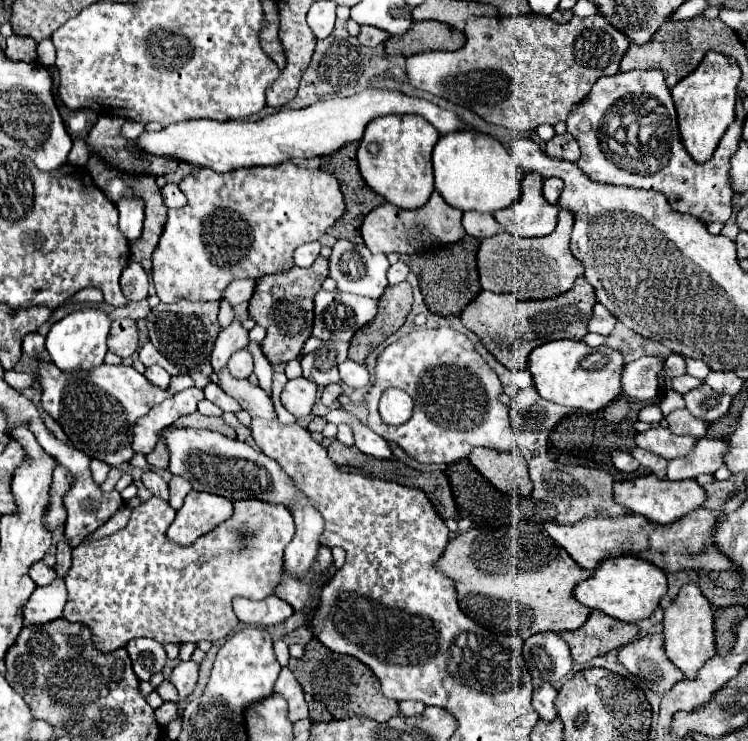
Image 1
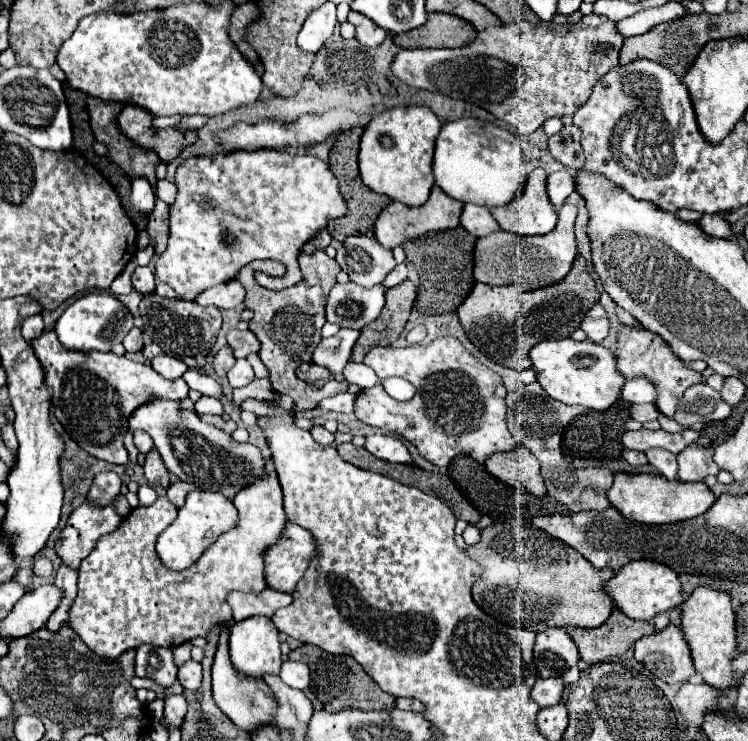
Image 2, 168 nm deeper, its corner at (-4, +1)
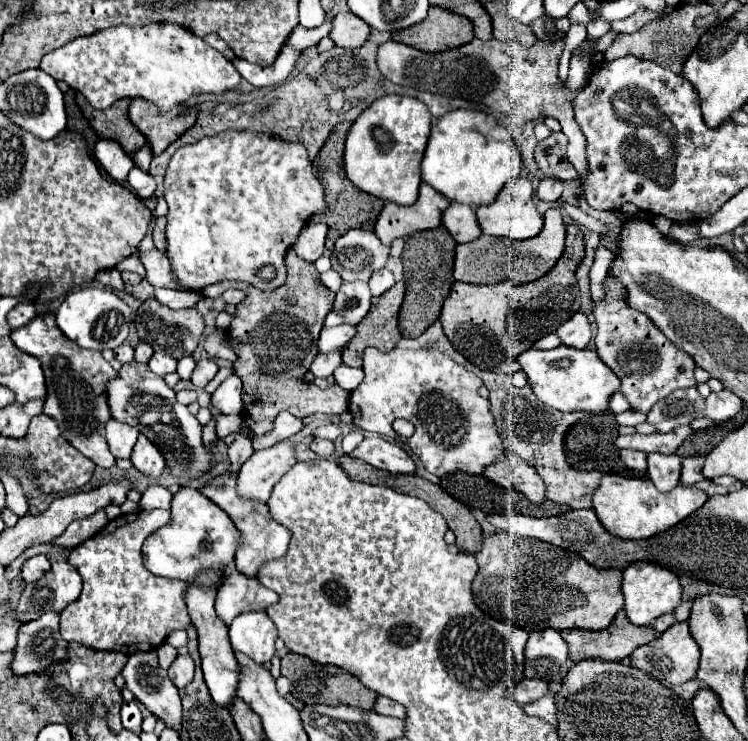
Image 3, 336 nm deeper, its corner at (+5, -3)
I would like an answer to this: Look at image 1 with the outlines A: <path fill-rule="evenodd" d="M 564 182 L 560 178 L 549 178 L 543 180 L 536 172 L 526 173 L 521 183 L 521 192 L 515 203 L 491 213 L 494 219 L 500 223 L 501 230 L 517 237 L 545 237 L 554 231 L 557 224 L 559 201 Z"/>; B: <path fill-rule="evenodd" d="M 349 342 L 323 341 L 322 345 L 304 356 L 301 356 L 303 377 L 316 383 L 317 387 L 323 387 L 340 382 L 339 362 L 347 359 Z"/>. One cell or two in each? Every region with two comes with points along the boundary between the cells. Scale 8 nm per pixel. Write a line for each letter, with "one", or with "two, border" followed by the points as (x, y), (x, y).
A: two, border (543, 180), (543, 196), (549, 202), (556, 205)
B: one

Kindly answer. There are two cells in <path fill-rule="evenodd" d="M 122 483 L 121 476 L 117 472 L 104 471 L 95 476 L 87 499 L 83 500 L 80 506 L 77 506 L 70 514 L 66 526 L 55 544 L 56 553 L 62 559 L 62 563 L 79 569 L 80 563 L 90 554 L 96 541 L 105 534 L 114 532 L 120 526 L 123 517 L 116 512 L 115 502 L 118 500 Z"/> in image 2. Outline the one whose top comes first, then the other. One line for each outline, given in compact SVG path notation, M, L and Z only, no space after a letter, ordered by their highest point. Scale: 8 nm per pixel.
M100 472L92 481L87 499L105 506L119 496L122 483L121 476L117 472Z
M118 498L102 506L85 499L76 507L55 544L62 563L79 569L80 563L90 554L96 541L120 526L123 517L116 512L116 500Z

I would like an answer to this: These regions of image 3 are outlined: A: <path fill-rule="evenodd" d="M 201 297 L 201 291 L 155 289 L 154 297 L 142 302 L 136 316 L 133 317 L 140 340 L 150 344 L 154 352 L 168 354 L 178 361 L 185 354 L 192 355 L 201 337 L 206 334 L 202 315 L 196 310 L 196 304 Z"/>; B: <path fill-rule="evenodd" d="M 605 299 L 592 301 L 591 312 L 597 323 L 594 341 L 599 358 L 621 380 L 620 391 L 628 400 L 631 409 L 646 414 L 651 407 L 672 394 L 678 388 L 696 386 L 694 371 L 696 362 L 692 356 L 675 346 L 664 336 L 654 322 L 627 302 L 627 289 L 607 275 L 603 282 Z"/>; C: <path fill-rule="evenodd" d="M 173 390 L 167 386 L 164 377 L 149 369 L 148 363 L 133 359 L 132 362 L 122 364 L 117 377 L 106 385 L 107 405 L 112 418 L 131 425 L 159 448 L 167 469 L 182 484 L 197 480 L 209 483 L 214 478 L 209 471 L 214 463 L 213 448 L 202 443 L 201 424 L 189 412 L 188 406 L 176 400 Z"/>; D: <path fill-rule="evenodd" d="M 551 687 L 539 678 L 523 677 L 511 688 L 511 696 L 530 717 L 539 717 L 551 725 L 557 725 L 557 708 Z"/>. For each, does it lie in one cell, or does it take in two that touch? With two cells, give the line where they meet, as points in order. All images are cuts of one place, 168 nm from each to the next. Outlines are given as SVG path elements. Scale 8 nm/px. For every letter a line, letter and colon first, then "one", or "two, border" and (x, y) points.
A: two, border (154, 296), (160, 303), (172, 308), (195, 307)
B: one
C: one
D: two, border (552, 691), (537, 699), (522, 706)

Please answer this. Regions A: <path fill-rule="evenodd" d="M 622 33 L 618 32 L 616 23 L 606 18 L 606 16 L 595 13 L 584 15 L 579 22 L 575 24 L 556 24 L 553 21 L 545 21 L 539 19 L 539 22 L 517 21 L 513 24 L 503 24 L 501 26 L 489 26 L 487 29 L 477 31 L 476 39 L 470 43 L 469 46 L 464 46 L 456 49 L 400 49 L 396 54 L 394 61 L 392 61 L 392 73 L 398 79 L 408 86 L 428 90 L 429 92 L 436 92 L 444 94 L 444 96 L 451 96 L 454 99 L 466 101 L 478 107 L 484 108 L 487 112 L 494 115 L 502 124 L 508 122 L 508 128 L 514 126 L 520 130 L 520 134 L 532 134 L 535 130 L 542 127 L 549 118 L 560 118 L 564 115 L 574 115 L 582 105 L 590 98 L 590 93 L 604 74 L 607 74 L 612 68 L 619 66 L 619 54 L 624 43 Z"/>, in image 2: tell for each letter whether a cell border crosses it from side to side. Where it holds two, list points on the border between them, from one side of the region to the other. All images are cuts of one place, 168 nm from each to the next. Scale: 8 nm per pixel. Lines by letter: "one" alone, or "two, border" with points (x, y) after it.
A: one

